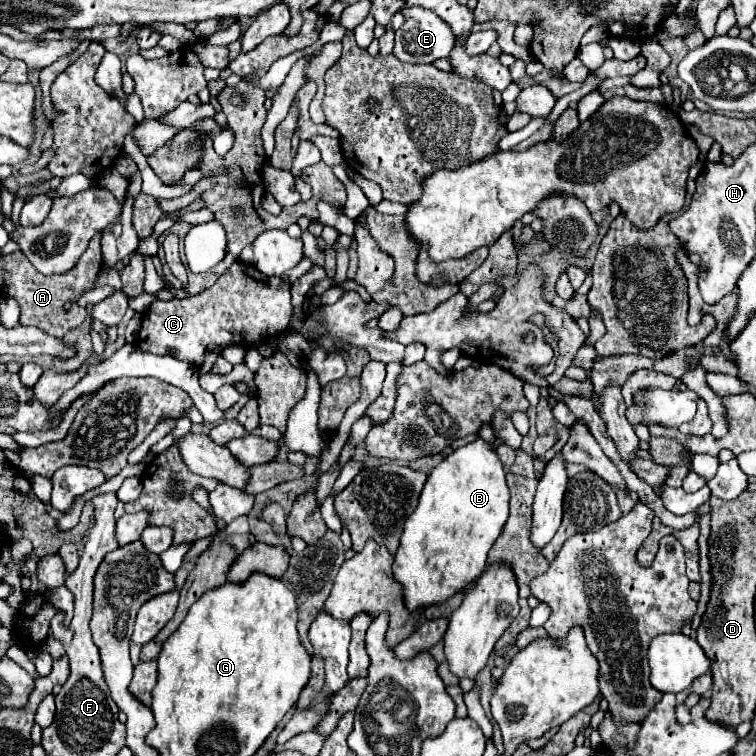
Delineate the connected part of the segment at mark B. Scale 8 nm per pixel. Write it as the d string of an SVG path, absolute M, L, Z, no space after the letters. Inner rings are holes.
M477 438L457 448L429 474L415 512L407 516L393 560L393 578L403 586L409 612L443 604L481 576L487 554L509 516L509 488L495 450Z

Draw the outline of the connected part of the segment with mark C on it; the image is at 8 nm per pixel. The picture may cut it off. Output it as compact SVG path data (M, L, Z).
M233 262L233 266L221 274L209 290L197 296L169 302L155 300L143 314L137 346L153 354L165 354L167 348L175 348L179 360L201 368L219 344L259 342L263 336L275 340L279 334L285 334L289 330L291 312L293 306L287 284L281 282L281 288L275 284L271 286L271 278L263 276L255 266Z

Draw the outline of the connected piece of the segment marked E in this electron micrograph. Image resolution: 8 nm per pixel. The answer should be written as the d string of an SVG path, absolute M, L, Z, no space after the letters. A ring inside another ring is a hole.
M419 6L403 8L403 14L407 20L399 30L395 30L395 48L393 48L395 58L409 64L433 64L439 58L449 58L451 50L455 48L455 36L449 24L445 24L433 12L427 12Z

